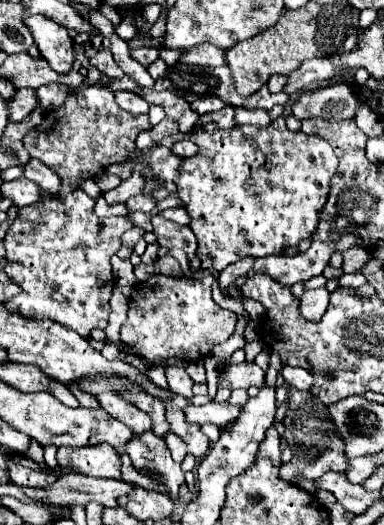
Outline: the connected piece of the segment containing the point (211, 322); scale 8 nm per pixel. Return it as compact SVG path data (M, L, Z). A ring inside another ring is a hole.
M208 275L204 280L189 280L189 282L179 282L179 280L149 280L143 284L137 284L131 292L129 298L129 314L125 324L121 326L121 342L133 348L139 356L143 356L149 362L161 362L167 356L179 358L183 362L191 360L203 360L213 346L225 342L233 330L235 330L235 314L229 310L223 310L217 302L211 298L211 283L215 277Z

